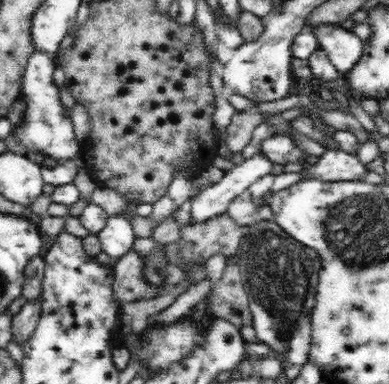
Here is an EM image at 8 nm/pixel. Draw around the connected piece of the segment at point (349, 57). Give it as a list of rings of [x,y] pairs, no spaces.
[[[340,23],[308,26],[307,31],[313,34],[317,48],[325,50],[329,61],[339,72],[346,72],[361,60],[364,42]]]

